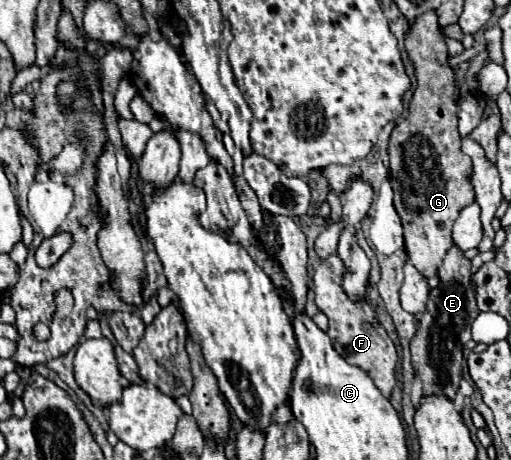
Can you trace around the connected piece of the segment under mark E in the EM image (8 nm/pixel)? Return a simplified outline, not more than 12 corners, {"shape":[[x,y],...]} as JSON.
{"shape":[[451,246],[411,340],[423,394],[455,398],[479,314]]}

